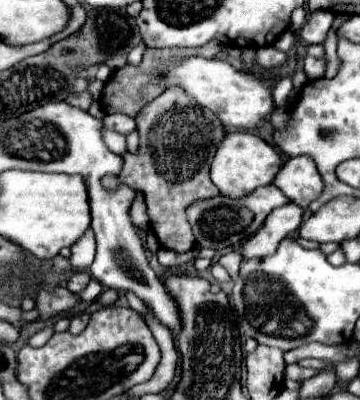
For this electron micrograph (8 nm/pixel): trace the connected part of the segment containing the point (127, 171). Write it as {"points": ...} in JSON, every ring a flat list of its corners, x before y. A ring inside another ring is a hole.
{"points":[[172,86,170,90,160,94,156,100,148,102,142,108,142,112,138,112,136,124,138,124,138,134,140,134,140,148,138,148,138,154,130,154,130,152,124,154,124,168,122,168,120,180,128,184,130,188,144,192,148,214,150,214,150,226,154,234,158,236,160,244,174,252,188,252,196,246,196,238,192,234,186,208,196,200,206,200,206,198,214,198,220,194,220,190,210,180,210,162,214,158,216,144,220,144,226,136,224,124,220,122,218,116,214,116,214,112,210,114,204,112,178,86]]}

